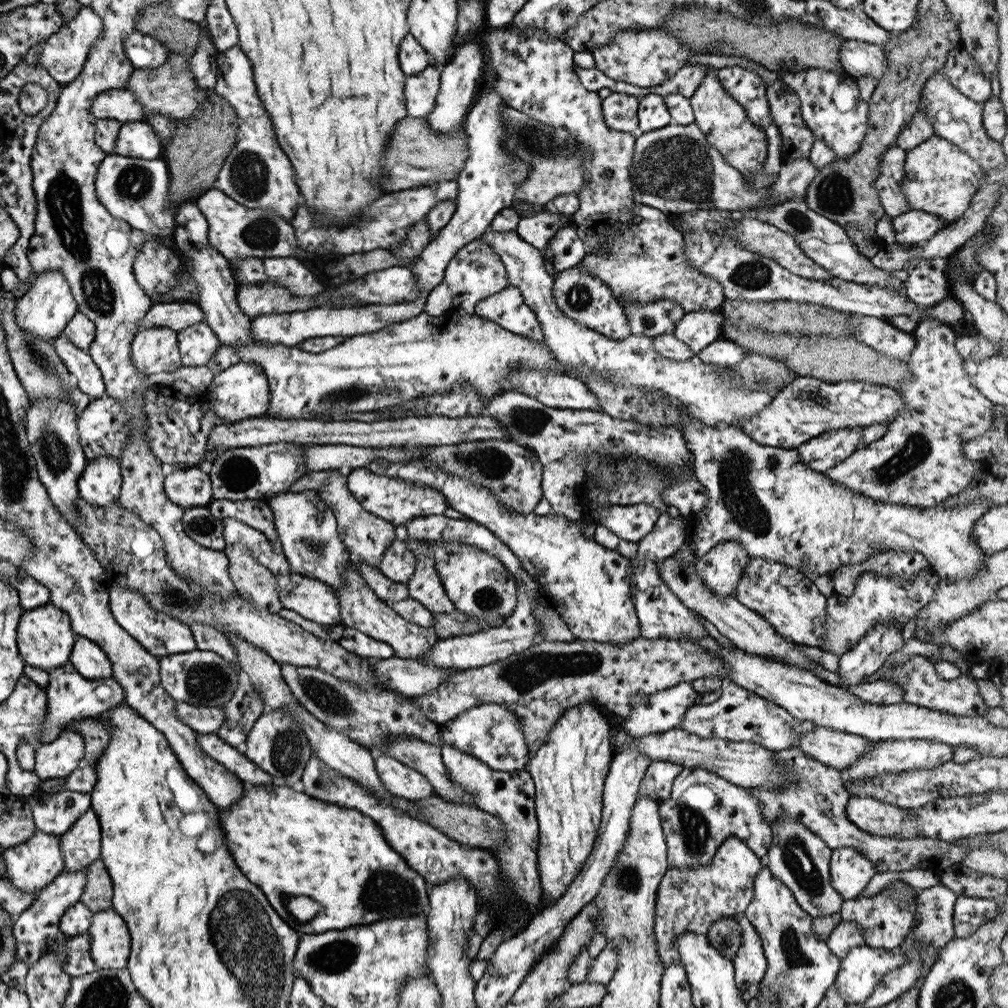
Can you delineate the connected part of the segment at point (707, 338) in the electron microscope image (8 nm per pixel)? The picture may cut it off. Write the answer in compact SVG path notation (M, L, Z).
M708 310L690 312L678 322L673 336L684 342L694 356L698 356L706 346L723 338L721 334L723 320L724 317L719 312L708 312Z

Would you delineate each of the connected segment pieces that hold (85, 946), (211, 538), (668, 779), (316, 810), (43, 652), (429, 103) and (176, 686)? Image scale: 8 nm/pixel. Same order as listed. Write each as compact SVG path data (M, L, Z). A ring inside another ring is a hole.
M88 932L70 937L63 944L63 954L67 958L63 964L65 973L77 977L98 969L91 959L89 950Z
M207 507L185 508L181 521L184 532L194 542L215 551L224 550L226 544L222 536L223 524L221 519L213 518Z
M652 761L647 768L646 776L642 777L639 796L648 797L659 804L670 797L674 780L686 769L672 762Z
M244 781L242 798L230 805L228 810L220 809L220 824L224 830L224 842L228 844L228 850L232 852L238 868L252 884L256 884L264 892L282 920L300 935L312 932L299 931L304 922L296 922L296 918L288 912L288 902L294 896L310 896L312 900L322 902L322 918L317 918L316 922L308 920L309 924L316 923L314 934L390 918L406 918L416 914L427 916L430 912L430 886L425 878L392 850L384 839L382 829L370 817L362 815L356 809L316 800L303 792L296 792L287 784L251 784Z
M49 602L22 613L17 626L17 647L25 664L50 672L69 660L75 641L70 617Z
M428 65L424 71L406 77L404 98L408 117L426 117L434 110L440 86L440 73L438 68Z
M202 649L159 657L159 675L161 685L176 702L192 706L224 706L233 697L239 683L230 661L217 652Z

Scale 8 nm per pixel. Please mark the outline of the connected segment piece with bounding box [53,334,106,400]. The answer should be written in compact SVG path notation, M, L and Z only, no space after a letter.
M63 334L54 340L53 347L82 392L91 396L92 400L106 396L102 373L88 351L70 343Z

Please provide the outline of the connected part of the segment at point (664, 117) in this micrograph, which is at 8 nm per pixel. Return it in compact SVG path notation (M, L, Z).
M646 94L639 100L637 115L639 133L658 130L672 122L664 97L657 96L657 94Z

